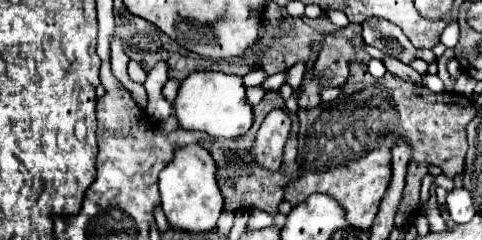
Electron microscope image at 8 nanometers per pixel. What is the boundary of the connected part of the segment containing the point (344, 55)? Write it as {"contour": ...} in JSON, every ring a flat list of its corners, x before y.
{"contour":[[325,34,323,50,317,62,307,68,297,94,299,110,317,108,321,104,319,92,331,86,343,86,349,78,349,64,355,60,355,44,347,36]]}

